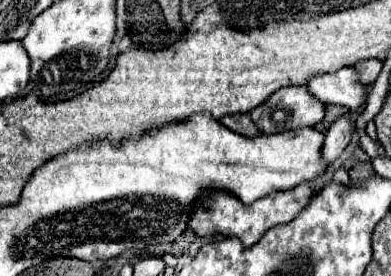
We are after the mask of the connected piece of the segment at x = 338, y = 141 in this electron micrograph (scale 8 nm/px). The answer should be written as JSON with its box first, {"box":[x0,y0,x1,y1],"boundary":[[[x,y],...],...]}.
{"box":[321,117,353,165],"boundary":[[[339,117],[333,121],[333,125],[325,133],[325,143],[321,149],[323,161],[329,165],[337,161],[337,157],[343,153],[343,149],[349,145],[353,135],[353,123],[347,117]]]}

